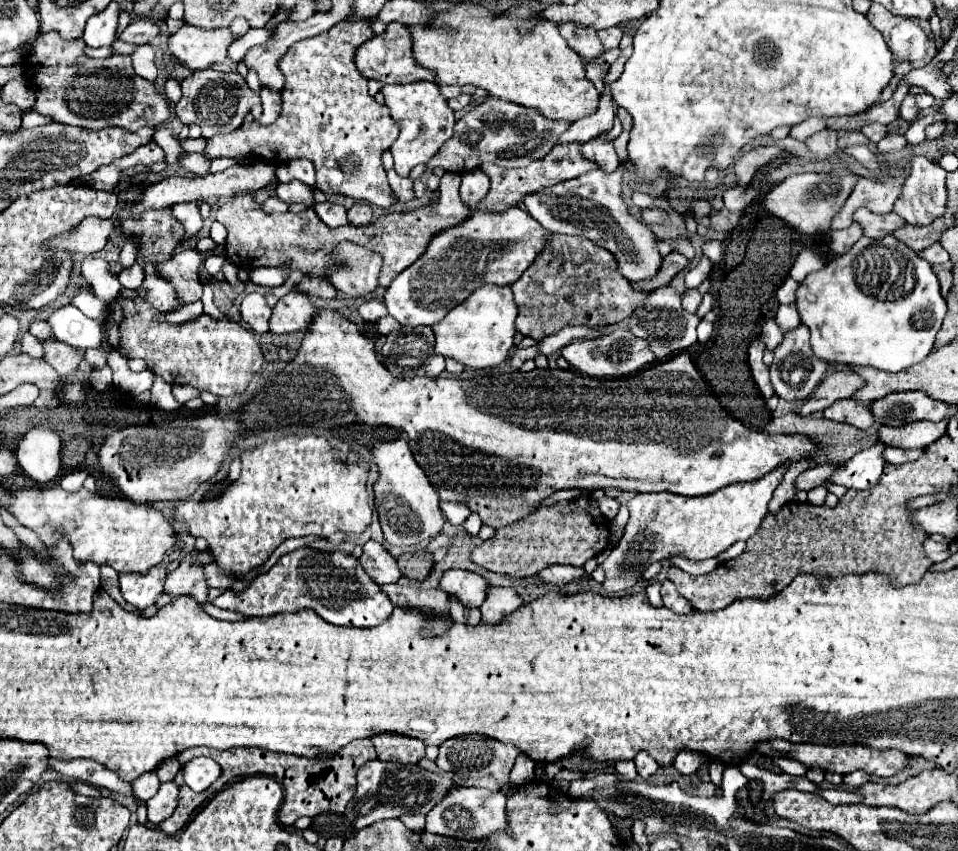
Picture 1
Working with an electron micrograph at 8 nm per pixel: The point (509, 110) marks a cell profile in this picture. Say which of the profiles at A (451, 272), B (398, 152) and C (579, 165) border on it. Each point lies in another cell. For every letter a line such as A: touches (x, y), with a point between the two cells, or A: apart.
A: touches (470, 170)
B: touches (446, 140)
C: touches (529, 163)

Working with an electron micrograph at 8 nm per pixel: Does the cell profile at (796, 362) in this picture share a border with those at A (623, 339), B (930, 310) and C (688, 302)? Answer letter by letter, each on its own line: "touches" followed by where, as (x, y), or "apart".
A: apart
B: touches (811, 345)
C: apart

